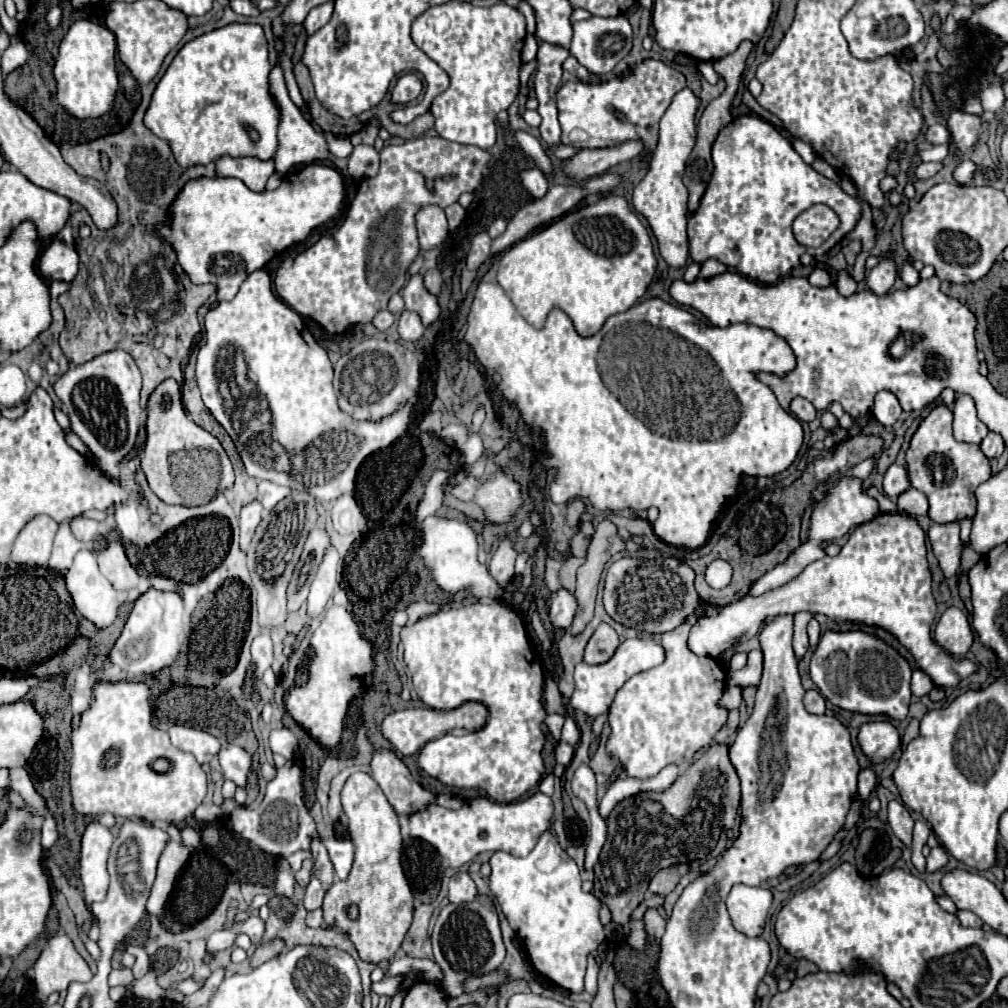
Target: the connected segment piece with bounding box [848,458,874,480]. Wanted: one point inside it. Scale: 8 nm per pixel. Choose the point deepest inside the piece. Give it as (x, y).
(862, 470)

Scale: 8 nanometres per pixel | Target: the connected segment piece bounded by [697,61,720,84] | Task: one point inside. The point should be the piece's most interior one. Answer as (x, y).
(705, 68)

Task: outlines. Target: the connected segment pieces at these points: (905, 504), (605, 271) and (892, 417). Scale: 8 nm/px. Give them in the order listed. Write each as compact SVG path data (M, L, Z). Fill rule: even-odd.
M908 488L906 492L902 492L898 496L898 510L902 514L910 514L910 516L920 516L920 514L926 514L928 510L928 500L922 492L914 490L914 488Z
M608 194L608 196L600 198L596 204L588 204L588 206L582 206L582 208L574 210L574 212L568 212L566 216L558 218L556 222L544 226L544 228L538 230L538 232L532 232L530 236L522 238L518 244L510 246L510 248L502 254L502 258L500 258L500 268L498 268L496 280L498 280L498 284L504 288L504 292L508 294L508 298L512 300L512 304L516 306L516 310L518 310L532 326L540 328L540 326L544 324L548 312L550 312L552 308L560 308L560 310L564 310L564 312L570 316L570 320L574 322L574 328L576 328L582 336L592 336L592 334L596 334L596 332L602 328L602 324L604 324L612 314L626 312L626 310L646 292L646 288L648 288L648 284L652 282L654 274L656 274L656 258L654 258L654 250L652 250L652 242L650 242L648 230L642 226L642 222L638 220L638 216L630 210L630 206L628 206L628 202L626 202L624 196L620 196L620 194Z
M878 392L874 398L874 418L884 424L892 426L898 416L902 414L902 408L898 404L898 398L892 392Z

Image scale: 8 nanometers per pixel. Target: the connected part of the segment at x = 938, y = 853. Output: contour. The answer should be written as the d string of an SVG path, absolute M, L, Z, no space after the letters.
M936 846L936 848L932 848L932 852L930 852L930 856L926 858L926 866L928 866L928 872L936 872L936 870L940 870L940 868L944 868L946 864L948 864L948 852L942 848L942 846Z

